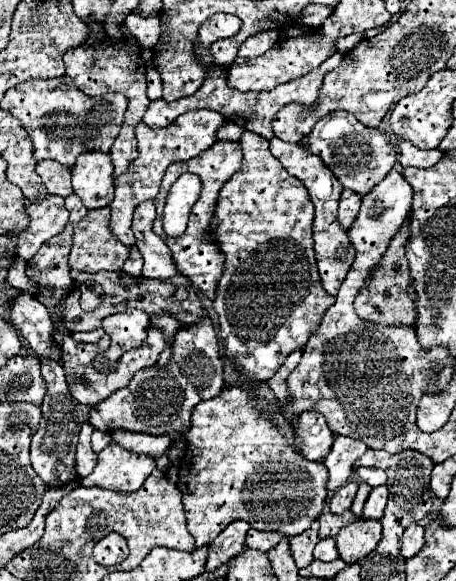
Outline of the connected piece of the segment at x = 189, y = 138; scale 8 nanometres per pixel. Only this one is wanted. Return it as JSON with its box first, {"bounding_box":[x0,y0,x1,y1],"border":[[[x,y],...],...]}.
{"bounding_box":[111,108,227,246],"border":[[[205,108],[205,110],[185,112],[185,130],[149,128],[145,122],[137,124],[135,136],[137,136],[139,156],[131,164],[129,172],[123,174],[123,178],[119,178],[115,182],[115,198],[111,202],[111,230],[121,242],[125,242],[127,246],[135,244],[135,238],[133,238],[133,232],[131,232],[133,212],[141,202],[153,200],[159,194],[159,186],[161,186],[161,180],[163,180],[163,174],[165,174],[167,166],[173,164],[173,162],[179,162],[179,160],[195,158],[203,150],[211,148],[217,140],[215,132],[223,126],[223,122],[227,122],[227,118],[223,118],[223,114]]]}

